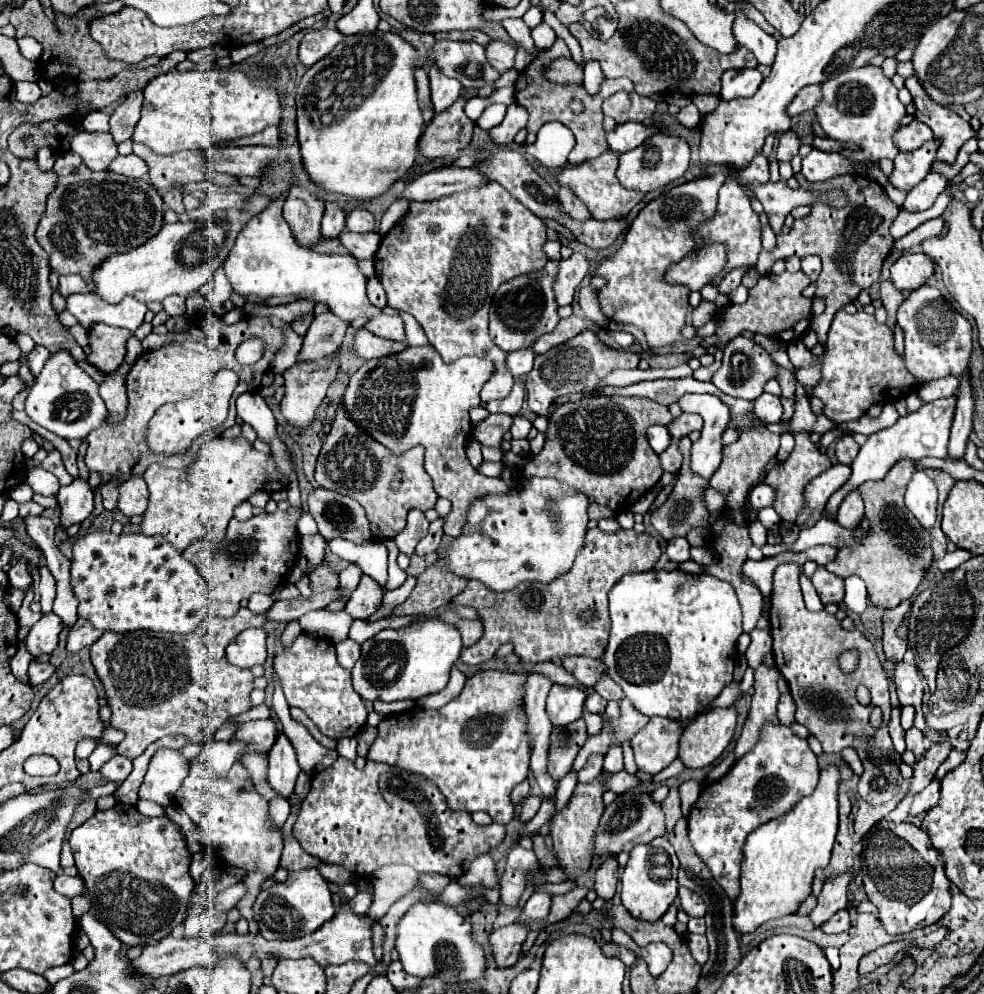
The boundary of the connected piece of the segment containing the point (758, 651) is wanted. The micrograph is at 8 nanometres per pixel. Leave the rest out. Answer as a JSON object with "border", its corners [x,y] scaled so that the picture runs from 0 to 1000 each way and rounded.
{"border":[[[767,632],[761,640],[763,640],[763,650],[759,654],[759,666],[761,666],[763,672],[769,672],[773,668],[775,658],[784,656],[786,644],[784,644],[782,634],[771,634],[771,632]]]}

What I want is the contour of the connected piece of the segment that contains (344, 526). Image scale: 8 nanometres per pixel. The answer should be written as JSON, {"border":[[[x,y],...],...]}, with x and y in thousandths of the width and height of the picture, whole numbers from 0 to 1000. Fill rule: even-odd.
{"border":[[[322,491],[322,493],[318,493],[314,497],[314,517],[320,521],[324,537],[330,543],[349,541],[349,543],[355,543],[359,547],[377,547],[379,545],[377,531],[375,531],[373,517],[371,517],[369,509],[365,505],[361,505],[359,501],[355,501],[355,499],[349,499],[349,497],[340,495],[340,493]]]}

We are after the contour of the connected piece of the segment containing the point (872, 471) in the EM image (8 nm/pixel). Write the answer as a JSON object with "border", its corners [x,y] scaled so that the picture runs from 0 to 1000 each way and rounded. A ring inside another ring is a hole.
{"border":[[[971,398],[950,402],[950,404],[938,406],[932,414],[920,421],[914,421],[908,429],[885,437],[865,467],[864,482],[841,503],[838,510],[841,521],[850,519],[855,505],[864,494],[872,491],[881,483],[897,483],[910,465],[922,463],[922,461],[934,463],[938,459],[962,461],[962,445],[964,445],[964,431],[968,425],[968,414],[971,414]]]}

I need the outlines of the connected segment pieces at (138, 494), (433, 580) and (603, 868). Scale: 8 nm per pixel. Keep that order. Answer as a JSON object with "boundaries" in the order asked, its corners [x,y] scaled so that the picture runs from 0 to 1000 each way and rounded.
{"boundaries":[[[[145,479],[141,481],[131,481],[123,493],[121,493],[121,513],[127,519],[137,519],[137,517],[145,517],[145,513],[149,513],[149,487],[145,485]]],[[[448,559],[440,561],[440,565],[436,565],[434,573],[424,579],[424,590],[420,592],[418,600],[410,608],[401,610],[395,620],[438,618],[438,616],[446,614],[448,610],[456,608],[460,604],[460,600],[468,598],[468,594],[473,594],[475,584],[471,584],[454,573],[448,573],[446,563],[448,563]]],[[[619,861],[605,873],[605,897],[609,903],[619,905],[625,901],[627,893],[627,861]]]]}

